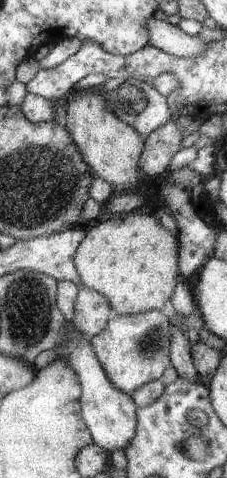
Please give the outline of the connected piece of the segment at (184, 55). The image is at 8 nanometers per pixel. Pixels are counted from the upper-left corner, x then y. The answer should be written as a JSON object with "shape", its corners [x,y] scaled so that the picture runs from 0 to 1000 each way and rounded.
{"shape":[[[678,36],[652,40],[652,77],[661,98],[687,98],[793,123],[855,123],[916,98],[916,90],[899,90],[881,73],[828,73],[793,65],[767,44],[722,48]]]}

